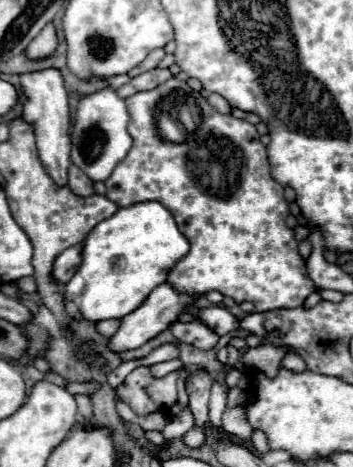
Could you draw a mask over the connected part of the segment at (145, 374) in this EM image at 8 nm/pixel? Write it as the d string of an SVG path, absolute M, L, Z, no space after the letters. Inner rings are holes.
M140 366L132 370L126 380L116 388L116 396L122 398L136 414L146 416L150 412L164 412L176 402L176 380L184 366L164 378L152 378L150 368Z

